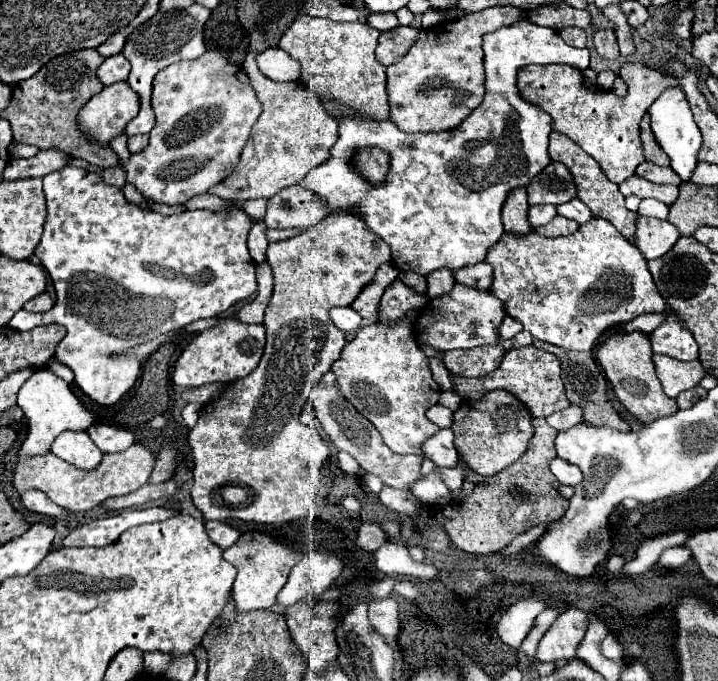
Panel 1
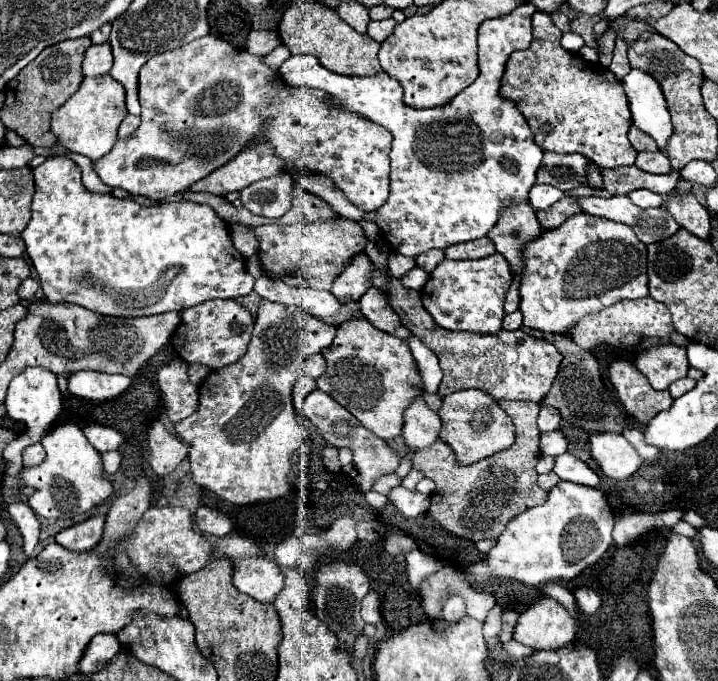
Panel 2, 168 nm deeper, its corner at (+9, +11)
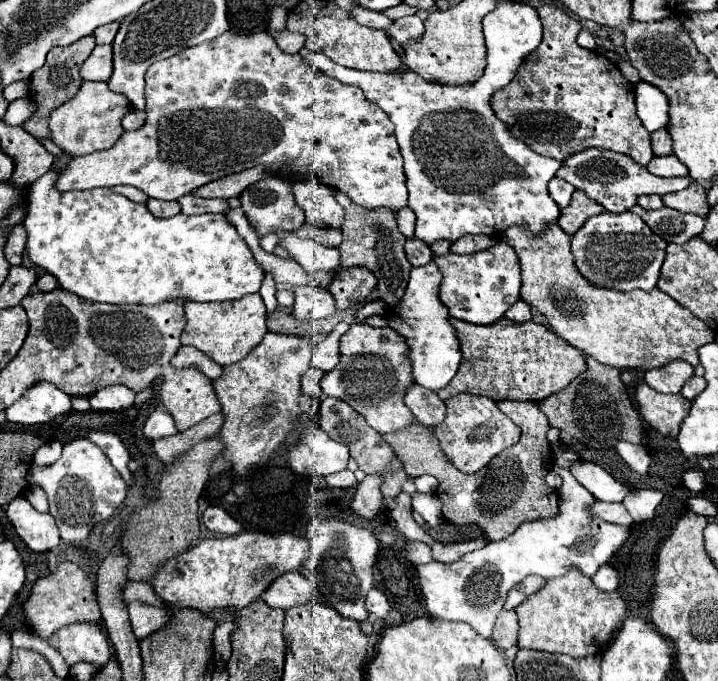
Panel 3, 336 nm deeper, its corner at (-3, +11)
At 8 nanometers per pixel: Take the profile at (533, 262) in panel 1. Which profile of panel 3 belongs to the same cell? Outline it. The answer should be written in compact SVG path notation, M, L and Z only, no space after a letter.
M602 212L586 220L572 236L572 256L576 270L596 288L610 288L618 292L644 290L650 292L658 284L660 266L664 262L666 242L656 236L640 216L632 212L610 214Z

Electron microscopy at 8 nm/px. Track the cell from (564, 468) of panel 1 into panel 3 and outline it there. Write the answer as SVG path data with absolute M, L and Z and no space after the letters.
M578 460L576 464L572 464L570 472L598 500L604 500L604 502L622 502L624 496L628 494L628 488L622 482L614 480L602 466L594 464L594 462Z

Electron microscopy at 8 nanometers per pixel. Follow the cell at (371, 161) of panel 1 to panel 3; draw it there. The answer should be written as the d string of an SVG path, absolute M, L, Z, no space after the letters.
M224 32L222 36L208 40L200 46L192 46L192 48L184 48L182 52L160 60L156 64L152 64L146 72L146 124L144 128L136 130L136 132L124 132L124 136L108 150L102 152L94 152L88 156L80 156L80 158L72 158L66 168L62 168L60 178L56 182L58 190L90 190L90 188L112 188L118 184L130 184L138 190L142 190L144 194L148 194L150 198L160 198L160 200L178 200L184 194L194 192L196 188L218 180L222 176L234 174L234 172L242 172L246 168L264 164L268 166L272 172L278 172L280 178L286 178L290 182L298 182L298 180L320 180L320 184L330 186L330 188L338 188L342 190L352 202L360 204L362 208L390 208L394 212L402 210L406 206L408 200L408 188L406 188L406 176L404 176L404 168L402 168L402 156L398 150L398 142L394 136L394 124L388 120L386 112L382 108L378 108L376 104L364 100L364 94L360 92L360 88L356 86L344 86L338 80L324 76L322 72L316 72L316 68L308 68L308 64L304 64L304 58L300 54L286 54L278 48L276 40L272 40L272 36L268 32L258 32L258 34L234 34L234 32Z

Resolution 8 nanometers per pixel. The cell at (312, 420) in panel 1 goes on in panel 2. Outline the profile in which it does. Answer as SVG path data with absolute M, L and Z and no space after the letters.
M300 374L300 378L296 380L294 384L294 402L296 402L296 408L302 410L302 404L304 404L304 398L316 390L316 380L312 380L310 376L304 376Z

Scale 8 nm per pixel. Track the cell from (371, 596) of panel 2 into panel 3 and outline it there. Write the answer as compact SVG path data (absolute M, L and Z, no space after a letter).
M372 588L372 590L368 592L368 596L366 596L366 610L368 610L370 614L374 614L378 620L384 620L384 618L388 616L388 612L390 612L390 602L388 602L388 598L384 596L382 590Z

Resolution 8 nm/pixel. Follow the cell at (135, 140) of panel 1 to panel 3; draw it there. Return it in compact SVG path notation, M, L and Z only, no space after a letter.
M132 110L128 116L124 116L122 126L124 126L124 130L138 130L144 126L144 122L146 122L146 112Z

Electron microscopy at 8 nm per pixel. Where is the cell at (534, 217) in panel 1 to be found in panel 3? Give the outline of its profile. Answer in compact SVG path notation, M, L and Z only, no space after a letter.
M552 178L552 180L550 180L550 184L548 184L548 190L550 190L552 200L554 200L560 208L564 208L564 206L568 206L570 196L572 196L572 192L574 192L576 188L574 188L572 184L568 184L566 180Z

